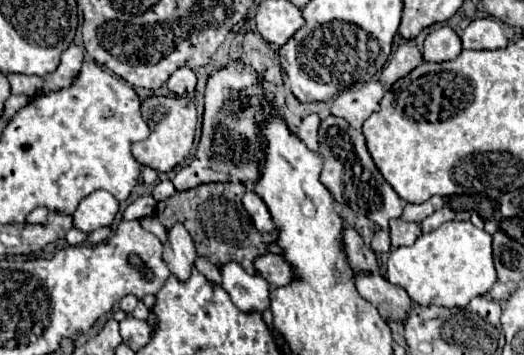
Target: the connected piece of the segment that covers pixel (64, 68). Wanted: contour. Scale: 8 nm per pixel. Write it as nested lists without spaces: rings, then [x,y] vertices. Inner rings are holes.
[[[70,45],[62,53],[62,61],[60,61],[58,69],[44,77],[42,91],[58,91],[62,87],[68,87],[78,77],[82,61],[84,61],[84,51],[78,45]]]

